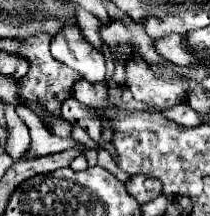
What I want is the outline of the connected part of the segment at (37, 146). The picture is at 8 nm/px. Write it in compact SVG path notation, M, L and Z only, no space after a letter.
M17 107L17 115L25 121L25 125L31 131L31 145L25 151L23 159L35 159L35 157L43 157L43 155L53 155L77 145L77 141L73 141L73 139L55 139L55 135L51 135L43 127L43 123L39 123L39 119L35 119L33 111Z

